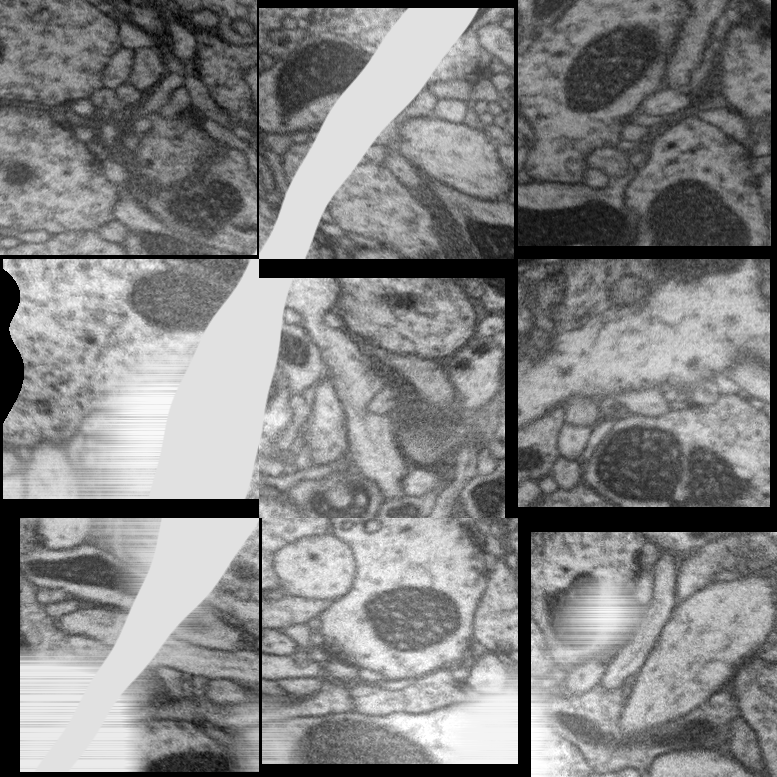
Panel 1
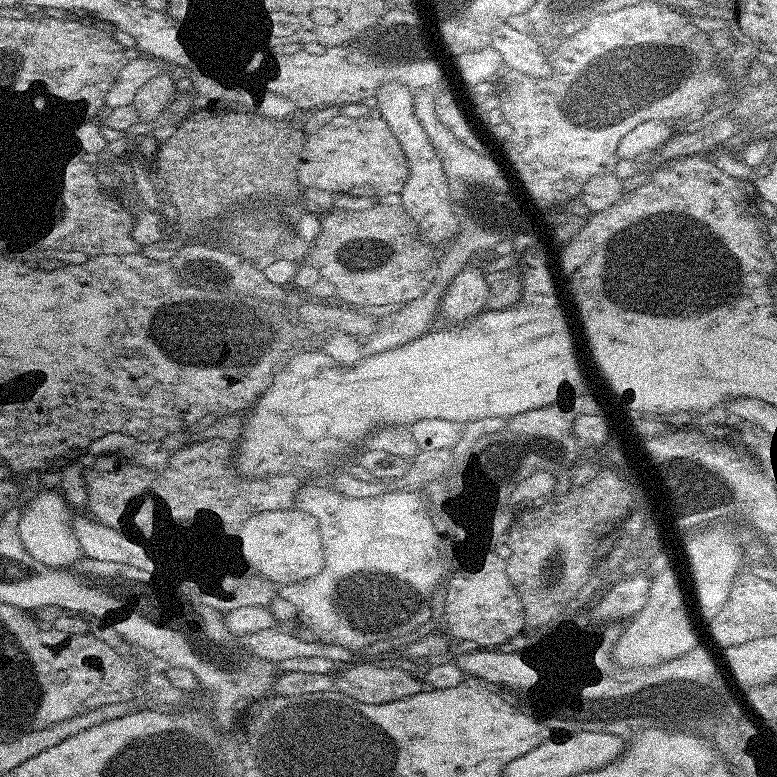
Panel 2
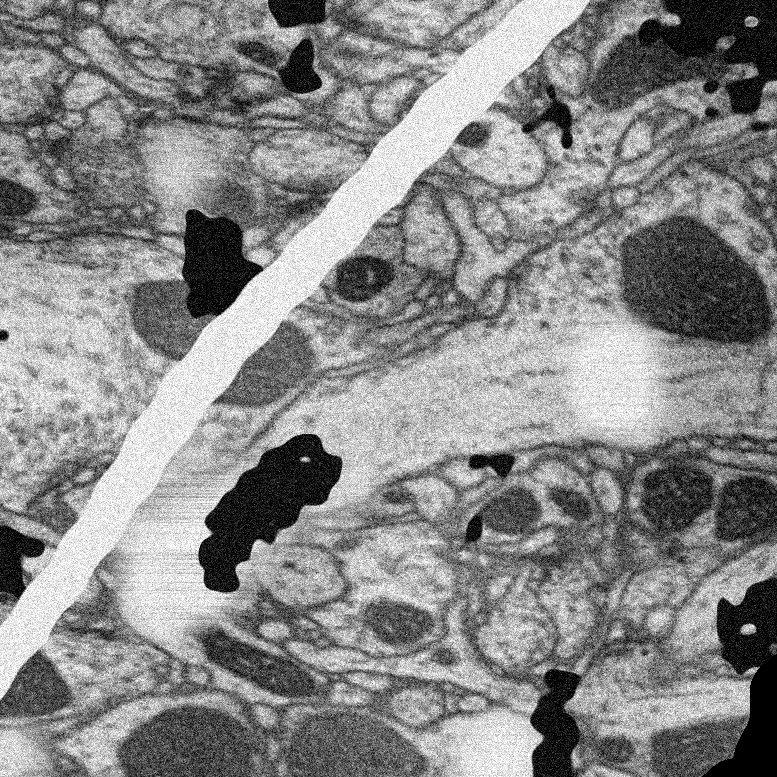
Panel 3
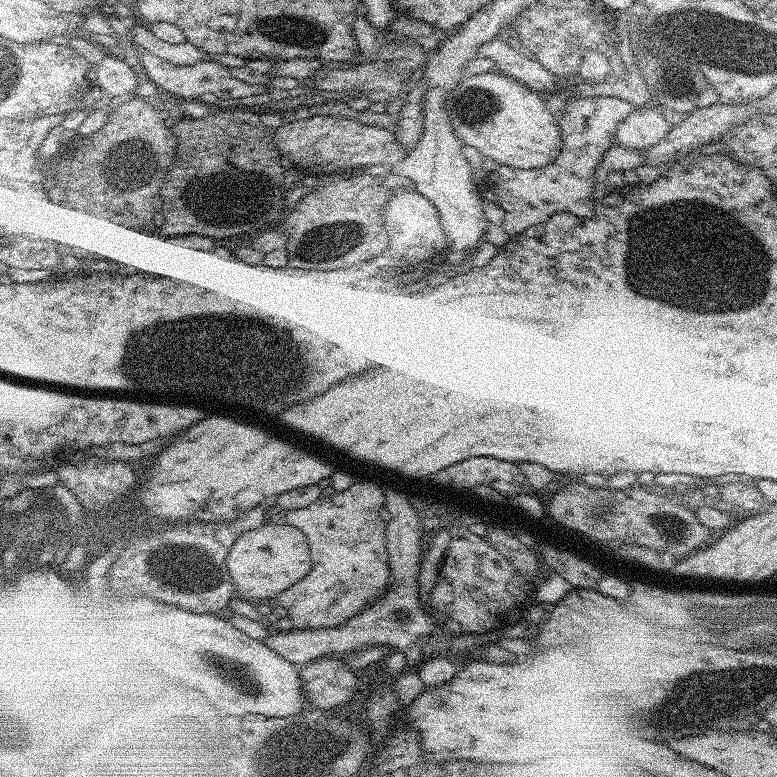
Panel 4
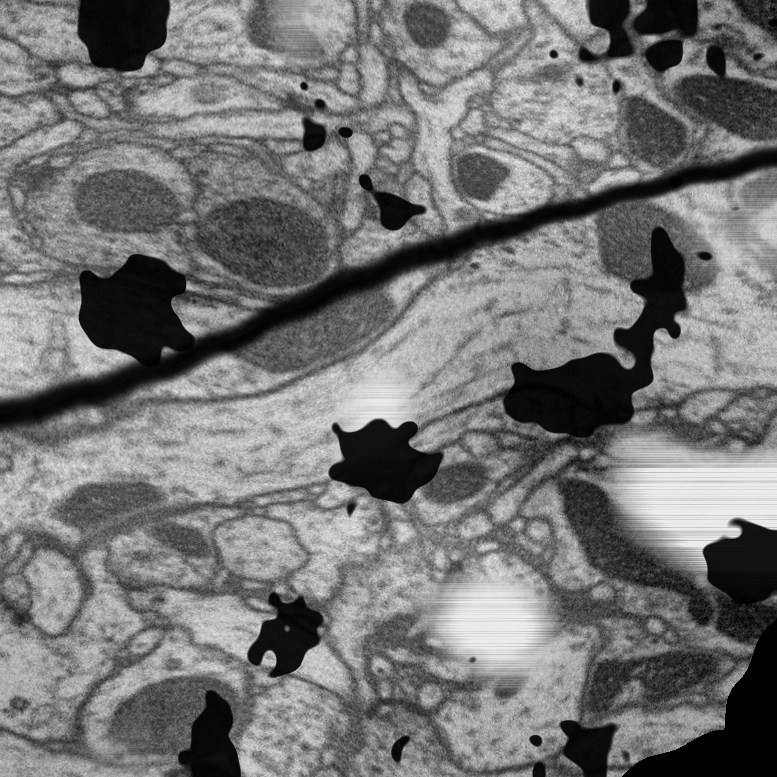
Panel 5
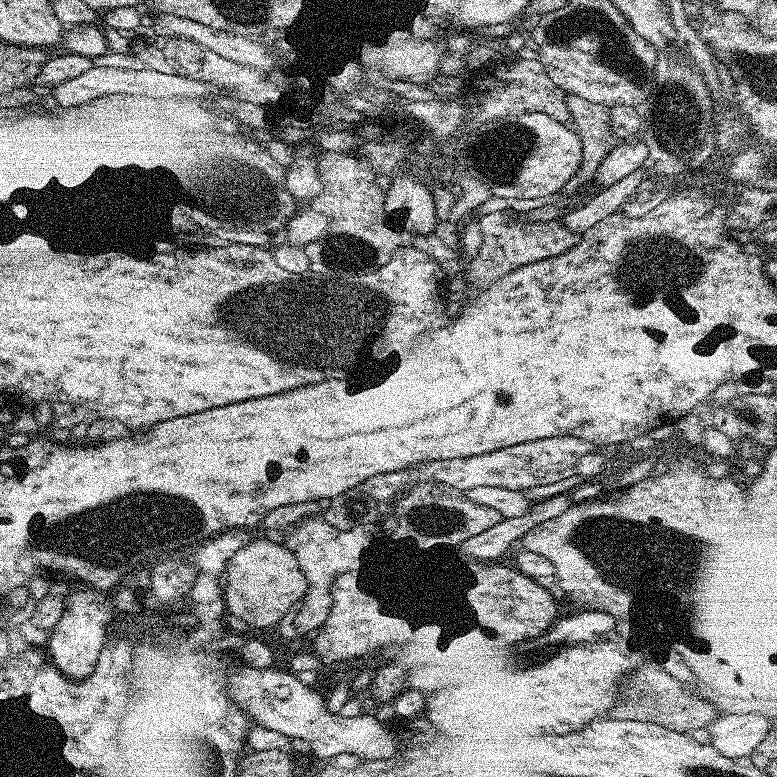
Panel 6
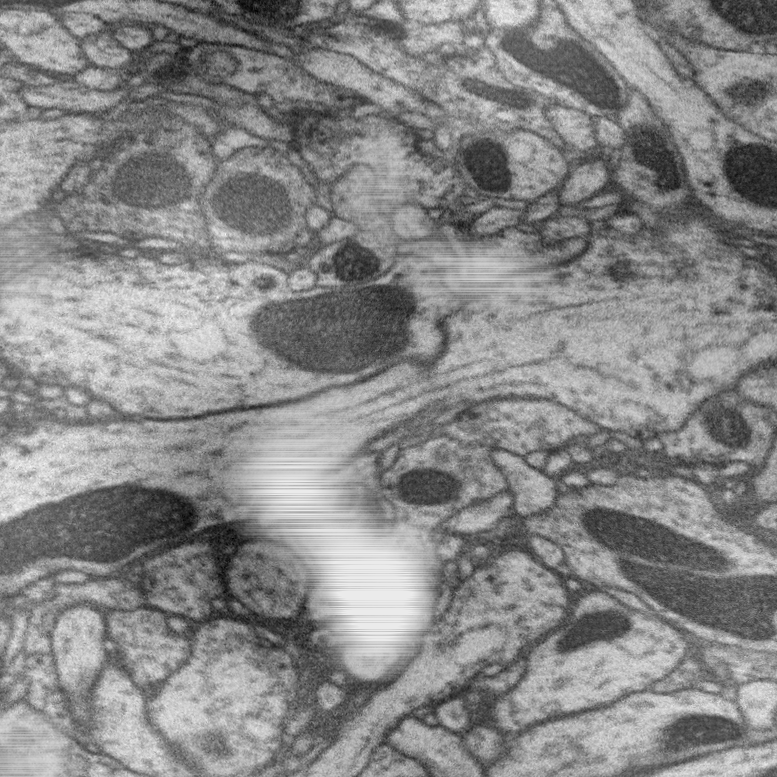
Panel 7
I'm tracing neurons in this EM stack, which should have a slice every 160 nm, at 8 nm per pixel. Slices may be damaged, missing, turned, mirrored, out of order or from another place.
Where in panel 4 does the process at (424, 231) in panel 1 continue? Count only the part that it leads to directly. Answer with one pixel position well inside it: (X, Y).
(325, 146)

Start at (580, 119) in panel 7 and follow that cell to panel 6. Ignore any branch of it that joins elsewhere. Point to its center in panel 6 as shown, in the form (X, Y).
(594, 121)

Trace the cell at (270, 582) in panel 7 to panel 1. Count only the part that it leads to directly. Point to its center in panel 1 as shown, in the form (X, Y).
(318, 567)

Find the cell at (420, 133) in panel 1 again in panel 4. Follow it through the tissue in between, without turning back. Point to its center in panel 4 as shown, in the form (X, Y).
(503, 120)

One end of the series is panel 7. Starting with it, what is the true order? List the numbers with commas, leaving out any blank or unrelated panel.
7, 6, 5, 4, 3, 2, 1

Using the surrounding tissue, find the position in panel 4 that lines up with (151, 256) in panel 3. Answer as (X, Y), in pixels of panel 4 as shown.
(138, 294)

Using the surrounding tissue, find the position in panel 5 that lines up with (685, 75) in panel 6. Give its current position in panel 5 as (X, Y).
(661, 111)

